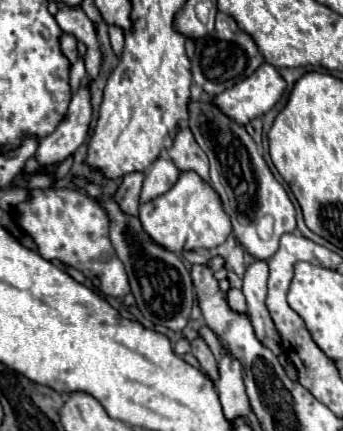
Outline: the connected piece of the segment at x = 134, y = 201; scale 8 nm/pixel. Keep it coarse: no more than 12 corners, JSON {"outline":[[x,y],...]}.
{"outline":[[141,171],[127,173],[115,199],[125,213],[137,215],[141,205]]}

